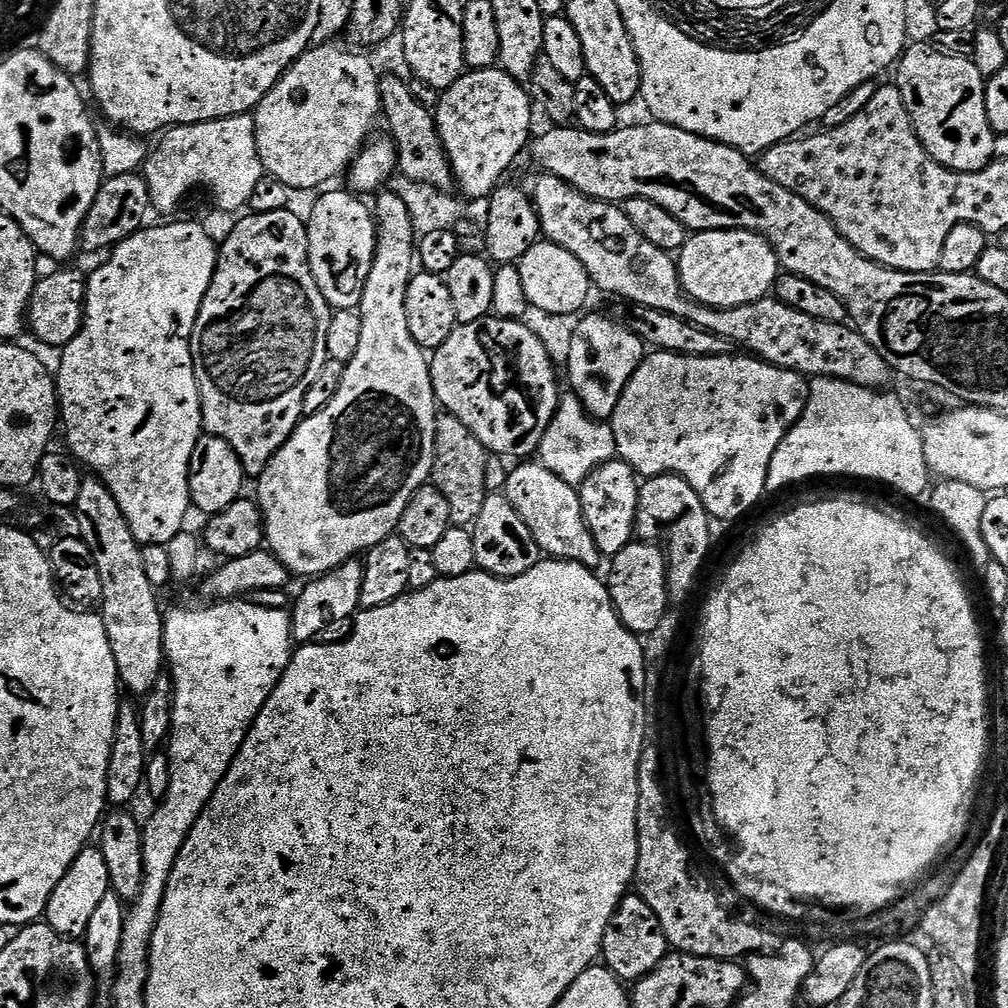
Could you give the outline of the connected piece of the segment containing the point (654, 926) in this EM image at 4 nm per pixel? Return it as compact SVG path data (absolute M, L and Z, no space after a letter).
M629 894L614 910L606 926L604 941L600 947L603 963L622 982L635 982L649 976L670 955L670 945L658 922L658 914L646 906L644 896Z

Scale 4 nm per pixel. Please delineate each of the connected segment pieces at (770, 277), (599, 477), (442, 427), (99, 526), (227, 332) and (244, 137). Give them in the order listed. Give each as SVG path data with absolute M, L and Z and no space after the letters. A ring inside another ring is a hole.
M741 228L695 233L691 237L690 247L680 249L678 267L681 289L691 289L690 286L693 284L697 292L695 295L705 296L700 298L710 302L713 308L730 308L733 305L742 307L758 302L775 289L777 277L782 272L780 260L772 249L772 243L766 237L759 236L757 232L747 232ZM692 260L696 263L696 277L693 280Z
M619 458L610 459L593 470L579 485L583 516L603 557L616 556L635 537L640 485L633 468Z
M447 414L437 415L436 457L434 458L430 480L438 490L442 490L442 494L446 494L446 502L450 502L453 525L471 526L476 523L478 514L482 514L482 502L486 502L486 498L490 495L486 486L486 462L489 455L488 449L482 446L482 442L478 442L475 434L466 430L466 426L462 426L462 422L458 422L458 418Z
M85 475L78 502L74 505L75 512L80 523L78 535L90 546L94 562L98 562L98 574L102 574L102 615L121 685L138 698L144 698L156 689L158 678L165 675L166 657L165 613L162 608L160 612L160 604L156 601L157 589L153 588L150 578L146 578L142 546L130 530L126 514L122 514L122 506L118 506L114 494L110 494L99 476Z
M283 208L244 214L240 218L224 244L222 240L219 245L214 278L194 322L192 361L200 391L203 431L225 440L238 454L245 473L258 478L300 425L310 386L329 367L326 330L330 330L334 309L322 290L318 290L318 282L308 265L310 233L301 217L299 220L292 210Z
M245 114L169 127L159 137L160 145L149 151L142 169L153 209L157 213L172 212L195 188L209 188L222 211L239 213L247 205L250 194L254 194L254 186L266 174L258 158L255 125L255 119Z

